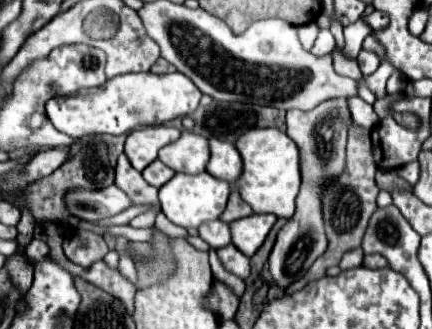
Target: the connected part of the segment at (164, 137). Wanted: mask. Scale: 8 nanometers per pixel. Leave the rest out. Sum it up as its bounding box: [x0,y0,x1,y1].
[125,126,181,172]

